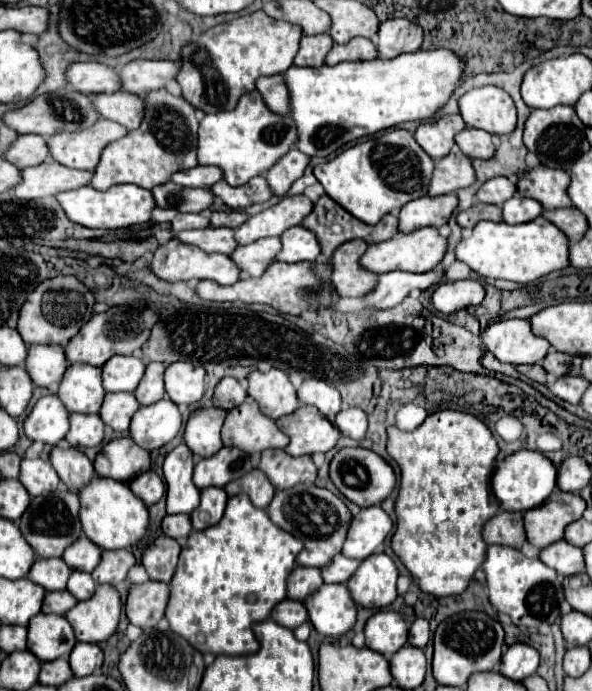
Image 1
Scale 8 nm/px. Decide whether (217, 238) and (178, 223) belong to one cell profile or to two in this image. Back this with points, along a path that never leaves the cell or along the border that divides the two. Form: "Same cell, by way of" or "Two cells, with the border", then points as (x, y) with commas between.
Two cells, with the border (175, 234), (180, 233), (181, 231), (206, 229), (211, 226)

